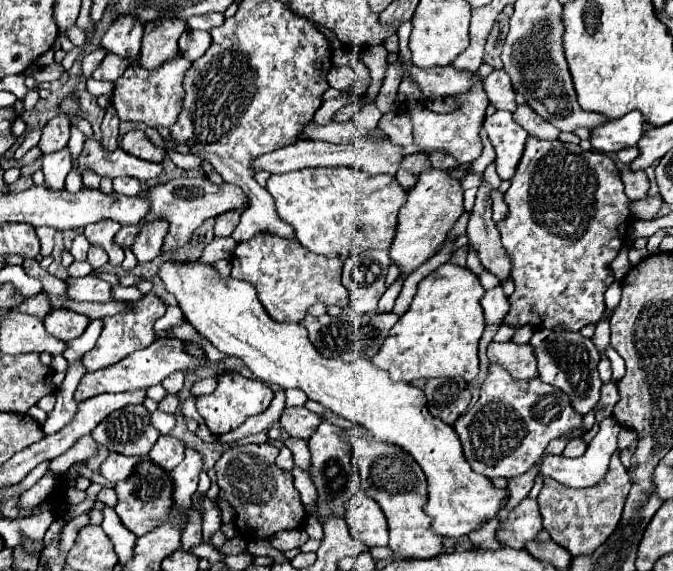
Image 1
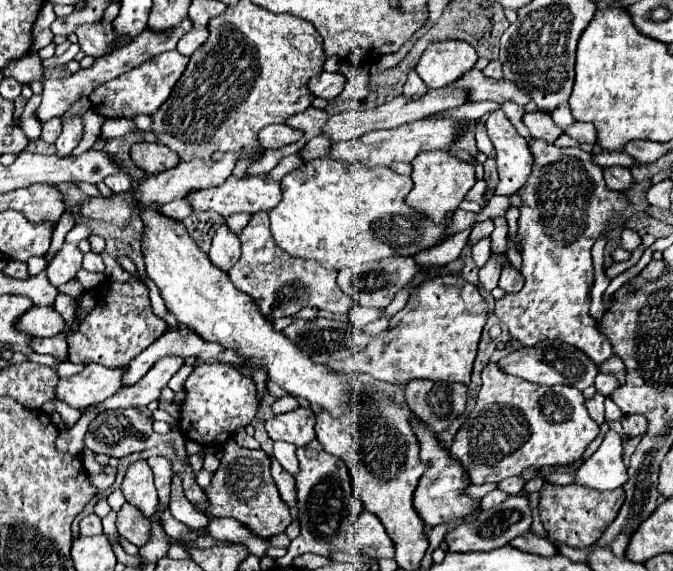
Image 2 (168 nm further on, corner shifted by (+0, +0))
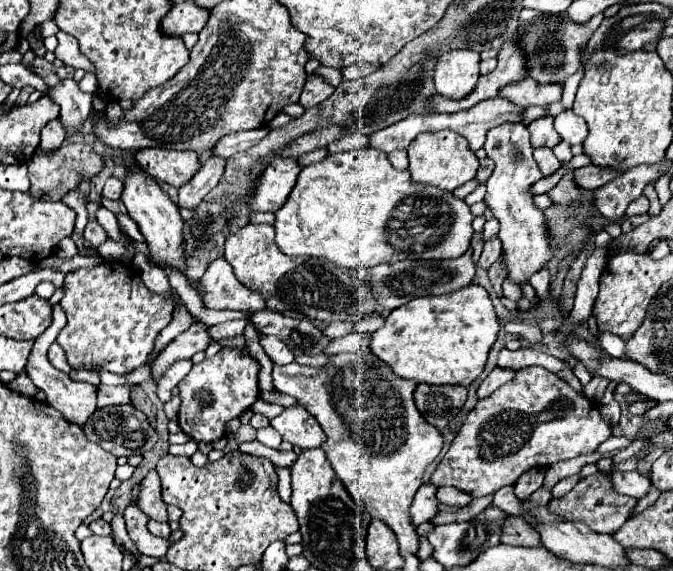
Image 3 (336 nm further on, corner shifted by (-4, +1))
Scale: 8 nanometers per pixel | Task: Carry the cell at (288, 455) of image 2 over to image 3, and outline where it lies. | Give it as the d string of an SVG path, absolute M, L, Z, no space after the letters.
M269 425L269 427L263 427L263 429L257 429L257 441L261 441L267 447L277 449L279 443L281 443L281 435Z

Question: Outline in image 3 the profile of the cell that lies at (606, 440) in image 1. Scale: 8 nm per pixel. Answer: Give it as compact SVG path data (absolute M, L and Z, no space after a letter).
M613 471L613 487L617 487L617 493L629 495L635 499L641 499L651 489L651 479L643 477L641 473L619 473Z

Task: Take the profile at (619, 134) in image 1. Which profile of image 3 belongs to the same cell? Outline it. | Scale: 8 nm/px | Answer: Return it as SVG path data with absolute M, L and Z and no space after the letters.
M563 111L561 115L555 117L555 131L559 133L561 141L569 145L577 145L583 143L585 139L587 123L581 117L577 117L573 111Z

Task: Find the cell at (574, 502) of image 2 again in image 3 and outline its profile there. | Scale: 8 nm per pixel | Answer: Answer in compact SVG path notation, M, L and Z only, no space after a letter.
M601 471L591 475L591 477L581 479L575 485L575 489L571 489L565 497L553 499L549 503L549 507L553 507L553 511L557 511L557 515L561 515L563 519L583 521L583 523L587 523L597 533L615 533L629 519L629 515L631 515L635 505L637 505L637 499L619 495L613 489L613 485L611 485L609 473L601 473Z

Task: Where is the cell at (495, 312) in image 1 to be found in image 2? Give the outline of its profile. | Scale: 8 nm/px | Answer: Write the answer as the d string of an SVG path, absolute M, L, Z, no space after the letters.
M493 258L489 260L489 264L485 264L485 266L479 270L479 282L481 282L481 286L483 286L483 290L485 290L487 294L497 288L499 276L501 276L501 266L499 266L499 262L495 262Z

